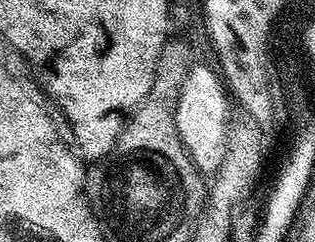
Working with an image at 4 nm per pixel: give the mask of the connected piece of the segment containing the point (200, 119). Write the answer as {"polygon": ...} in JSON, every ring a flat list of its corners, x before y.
{"polygon":[[194,64,189,69,187,80,181,89,177,105,177,127,179,136,196,164,202,172,215,172,223,164,225,143,229,140,229,115,231,98,222,75,212,65]]}

